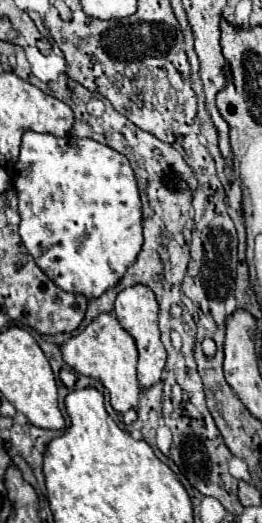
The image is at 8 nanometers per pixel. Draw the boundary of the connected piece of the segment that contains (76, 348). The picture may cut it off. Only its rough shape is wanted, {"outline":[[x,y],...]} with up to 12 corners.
{"outline":[[113,312],[63,346],[63,360],[99,378],[111,406],[137,406],[137,348]]}

